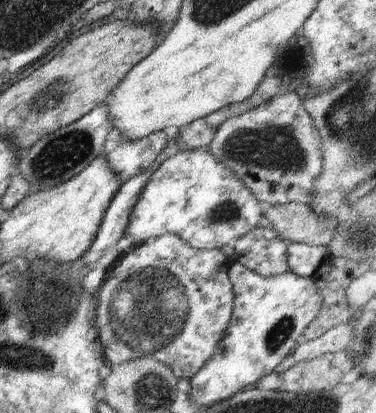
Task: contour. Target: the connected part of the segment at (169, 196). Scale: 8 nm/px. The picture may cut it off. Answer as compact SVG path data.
M178 151L151 173L130 212L124 236L130 235L137 245L173 233L194 249L220 250L251 229L271 228L263 214L265 207L210 152Z

